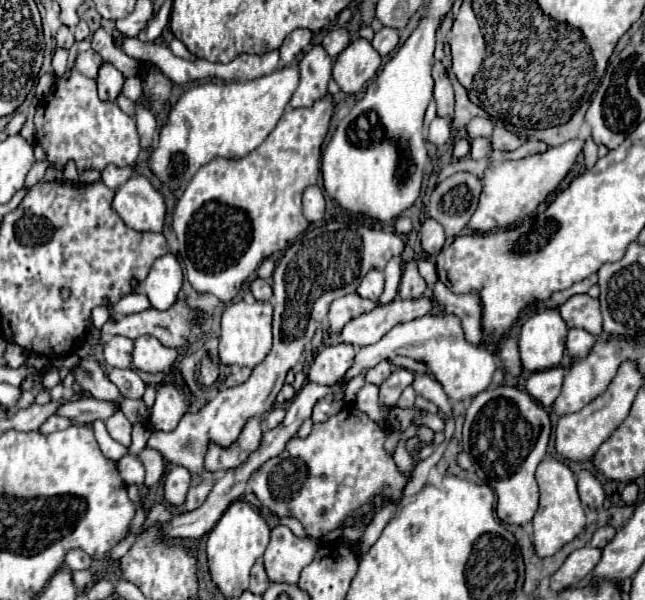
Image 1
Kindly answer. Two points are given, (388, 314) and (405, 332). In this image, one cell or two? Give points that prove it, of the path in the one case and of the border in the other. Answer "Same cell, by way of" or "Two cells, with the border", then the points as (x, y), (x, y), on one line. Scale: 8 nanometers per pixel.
Two cells, with the border (358, 349), (377, 343), (390, 329), (400, 325), (400, 323), (407, 323), (408, 321), (424, 317), (424, 315), (429, 315)

